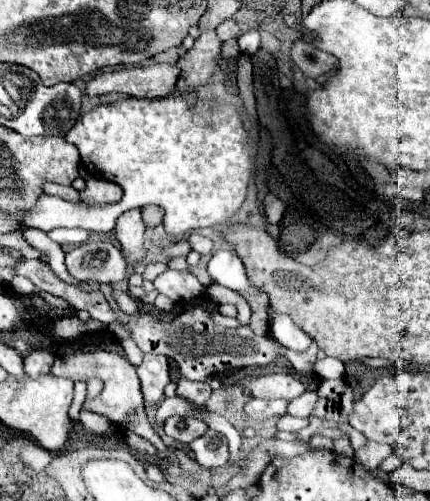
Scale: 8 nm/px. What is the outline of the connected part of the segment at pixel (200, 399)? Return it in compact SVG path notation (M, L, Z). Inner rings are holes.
M185 377L179 379L177 383L177 391L175 391L177 397L189 401L191 405L195 405L200 409L206 409L206 401L211 397L211 387L203 381L187 381Z

